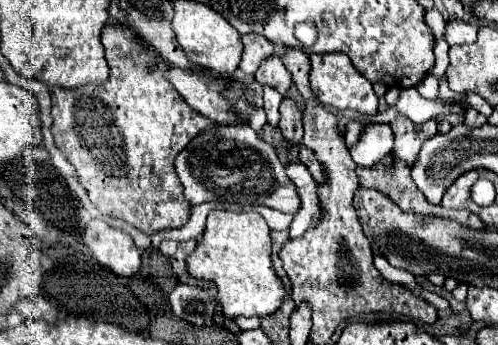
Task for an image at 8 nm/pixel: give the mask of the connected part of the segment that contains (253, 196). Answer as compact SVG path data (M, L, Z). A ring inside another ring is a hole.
M215 126L197 134L175 158L175 172L185 188L189 204L237 202L263 204L295 214L299 206L293 182L285 178L285 168L271 144L263 142L249 126Z

